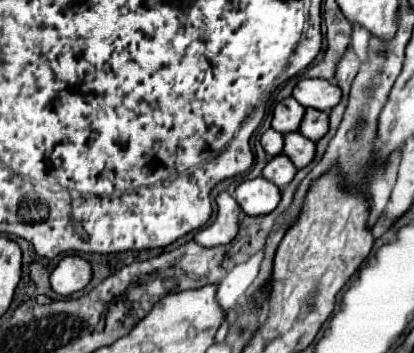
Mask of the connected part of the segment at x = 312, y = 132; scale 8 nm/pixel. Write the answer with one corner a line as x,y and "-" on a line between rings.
305,109
305,117
299,125
299,133
311,141
319,141
329,131
329,117
325,111

